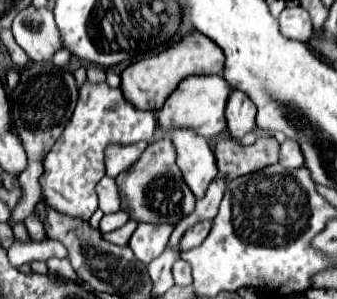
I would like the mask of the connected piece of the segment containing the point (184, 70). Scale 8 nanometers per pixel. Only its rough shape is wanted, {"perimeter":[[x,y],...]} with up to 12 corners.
{"perimeter":[[191,31],[121,73],[139,109],[161,109],[189,75],[221,73],[225,55]]}

